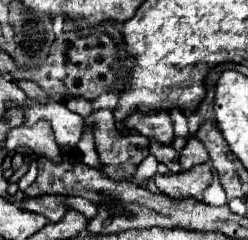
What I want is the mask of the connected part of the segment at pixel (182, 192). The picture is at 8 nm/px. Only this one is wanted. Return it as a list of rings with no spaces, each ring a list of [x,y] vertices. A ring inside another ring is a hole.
[[[201,163],[181,173],[156,173],[153,179],[159,191],[169,197],[195,197],[201,201],[203,189],[211,183],[211,167],[207,163]]]

